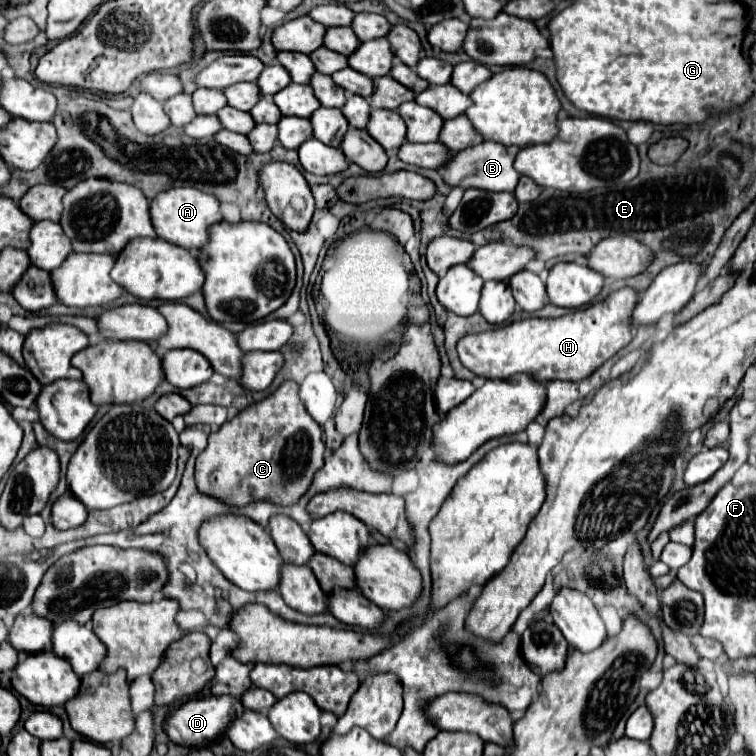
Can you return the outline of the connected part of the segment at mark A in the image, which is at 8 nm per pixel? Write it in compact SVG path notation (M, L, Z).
M169 188L157 194L149 204L149 214L159 238L187 250L199 250L201 246L205 246L205 242L209 240L207 228L215 222L221 222L219 200L197 188Z

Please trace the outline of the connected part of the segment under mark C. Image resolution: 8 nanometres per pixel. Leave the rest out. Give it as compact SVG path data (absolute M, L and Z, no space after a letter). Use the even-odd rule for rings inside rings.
M283 382L271 396L253 402L233 420L227 420L217 432L209 434L207 448L197 456L195 482L197 488L233 506L245 506L253 500L269 500L273 504L295 504L311 486L315 472L323 466L323 430L305 410L299 398L299 384Z

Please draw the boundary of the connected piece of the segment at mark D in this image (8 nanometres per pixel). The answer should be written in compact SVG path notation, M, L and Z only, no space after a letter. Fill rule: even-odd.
M209 696L209 698L199 698L199 700L191 698L163 722L165 724L163 728L165 728L165 734L169 736L169 740L175 744L189 746L189 748L207 746L209 742L219 738L225 732L225 726L235 716L239 716L243 710L245 708L241 706L241 702L237 698L229 698L229 696Z

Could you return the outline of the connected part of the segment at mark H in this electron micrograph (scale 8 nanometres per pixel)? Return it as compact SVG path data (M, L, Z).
M621 288L589 308L559 318L525 318L491 332L465 336L457 344L457 352L463 366L481 378L505 380L525 372L541 382L583 380L631 342L637 300L637 290Z

